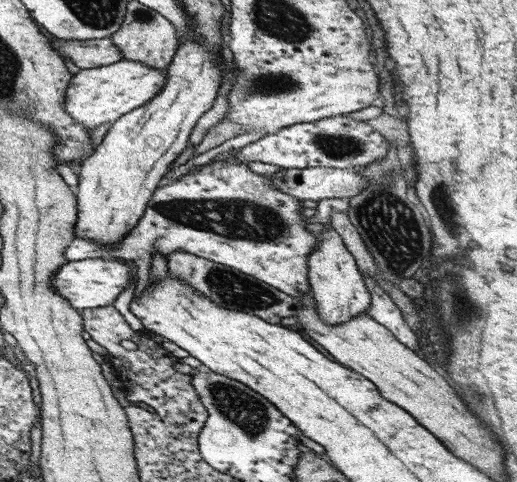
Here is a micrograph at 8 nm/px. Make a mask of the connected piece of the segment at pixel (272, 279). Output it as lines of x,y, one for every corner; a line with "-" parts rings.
215,159
211,164
201,165
199,169
188,171
175,181
164,182
155,188
142,217
126,237
123,237
119,245
105,247
87,239
74,237
63,250
63,257
67,262
101,257
132,260
137,266
137,279
131,300
137,298
149,283
151,254
159,252
167,257
167,254
175,250
191,252
195,256
220,263
256,281
266,283
291,297
299,297
301,292
310,289
305,263
307,263
307,255
315,249
317,243
317,233
307,227
309,221
305,219
305,215
311,216
311,212
304,210
301,202
273,188
266,177
249,171
246,165
221,163

